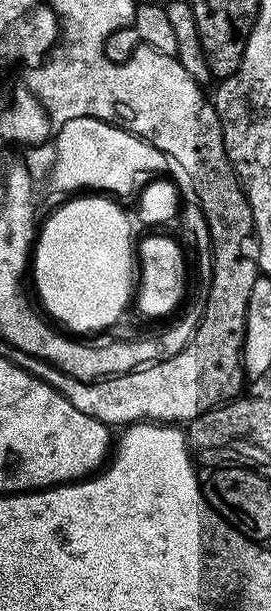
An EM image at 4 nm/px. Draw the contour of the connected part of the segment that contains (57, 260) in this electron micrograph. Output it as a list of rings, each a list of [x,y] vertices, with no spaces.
[[[102,199],[69,210],[52,209],[48,216],[49,221],[46,224],[44,221],[40,225],[35,237],[35,247],[31,252],[35,270],[39,274],[43,306],[47,306],[47,310],[53,313],[54,318],[60,318],[63,326],[74,330],[98,328],[103,331],[117,316],[117,312],[129,304],[126,297],[129,295],[132,278],[129,259],[130,230],[120,214],[117,214],[115,209]]]

